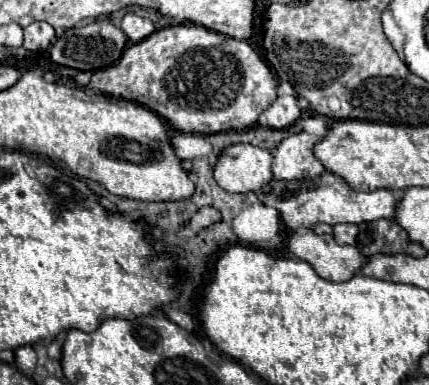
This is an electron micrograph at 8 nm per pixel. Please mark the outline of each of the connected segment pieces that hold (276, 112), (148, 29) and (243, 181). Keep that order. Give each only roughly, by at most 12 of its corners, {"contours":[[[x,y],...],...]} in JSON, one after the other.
{"contours":[[[278,96],[266,110],[264,122],[282,130],[300,118],[294,96]],[[124,14],[120,28],[132,42],[156,30],[150,18]],[[230,144],[214,164],[228,192],[260,192],[272,180],[270,150]]]}

